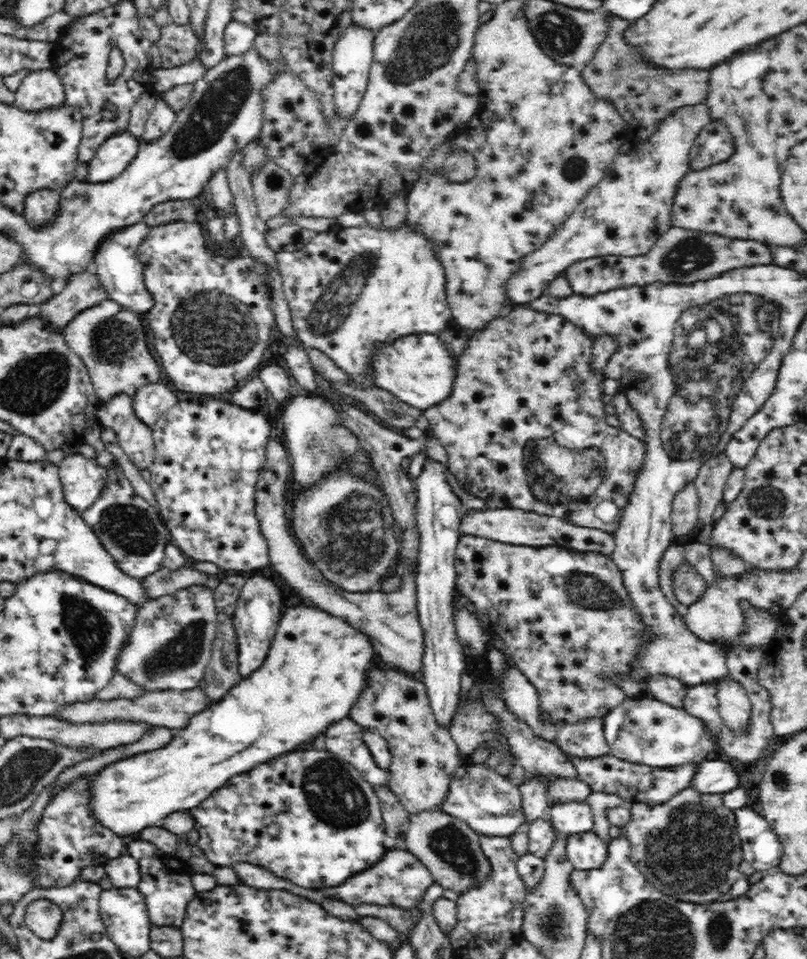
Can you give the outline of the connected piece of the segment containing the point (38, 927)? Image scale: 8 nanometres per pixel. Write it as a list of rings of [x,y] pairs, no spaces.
[[[36,900],[26,908],[24,923],[44,940],[54,938],[60,926],[62,911],[50,900]]]

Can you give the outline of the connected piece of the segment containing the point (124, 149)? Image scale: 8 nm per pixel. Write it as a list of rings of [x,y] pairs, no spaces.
[[[128,132],[106,140],[94,158],[87,162],[86,183],[98,184],[114,180],[130,164],[139,144]]]

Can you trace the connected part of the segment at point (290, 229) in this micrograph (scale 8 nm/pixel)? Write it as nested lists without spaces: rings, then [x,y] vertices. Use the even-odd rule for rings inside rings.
[[[289,222],[273,230],[268,230],[265,234],[265,241],[275,253],[282,251],[294,252],[308,244],[314,234],[315,232],[310,229]]]

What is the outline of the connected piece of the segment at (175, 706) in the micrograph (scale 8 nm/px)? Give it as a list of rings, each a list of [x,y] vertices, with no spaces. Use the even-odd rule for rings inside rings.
[[[201,687],[192,690],[159,690],[148,691],[133,699],[119,698],[112,700],[92,699],[88,702],[70,704],[54,717],[74,723],[98,722],[112,719],[136,720],[148,722],[154,726],[165,726],[170,729],[181,729],[190,724],[190,718],[202,712],[213,701]]]

